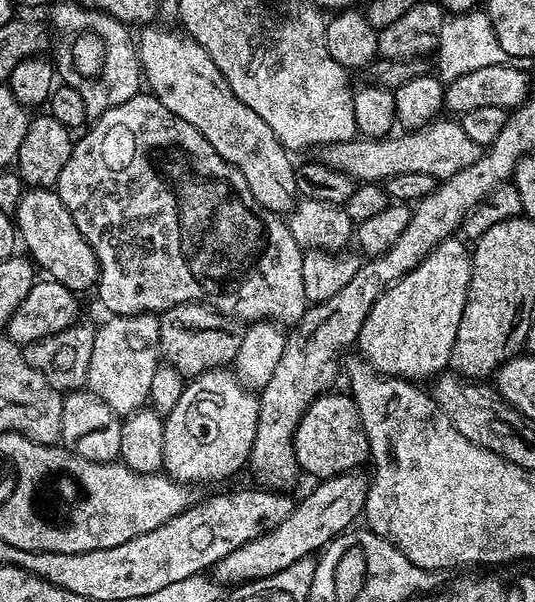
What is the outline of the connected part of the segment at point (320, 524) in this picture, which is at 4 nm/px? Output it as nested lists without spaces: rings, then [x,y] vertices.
[[[356,469],[316,482],[314,484],[316,487],[303,500],[300,498],[296,502],[293,513],[289,513],[289,517],[285,517],[285,521],[281,521],[281,525],[277,525],[277,529],[257,537],[257,541],[249,541],[249,545],[241,545],[241,549],[233,549],[233,553],[229,553],[229,557],[221,557],[221,561],[213,568],[214,578],[219,581],[236,579],[234,582],[242,585],[250,583],[253,579],[264,579],[273,573],[281,573],[281,569],[289,569],[289,565],[293,565],[293,561],[301,561],[322,552],[332,539],[336,539],[354,524],[351,522],[355,518],[358,520],[362,516],[369,486],[368,476],[366,474],[363,476],[363,473],[362,470]]]

